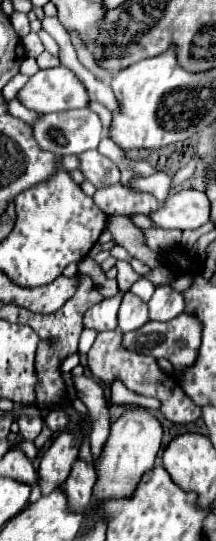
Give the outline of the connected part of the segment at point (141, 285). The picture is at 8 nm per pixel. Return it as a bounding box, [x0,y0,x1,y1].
[130,277,156,302]

